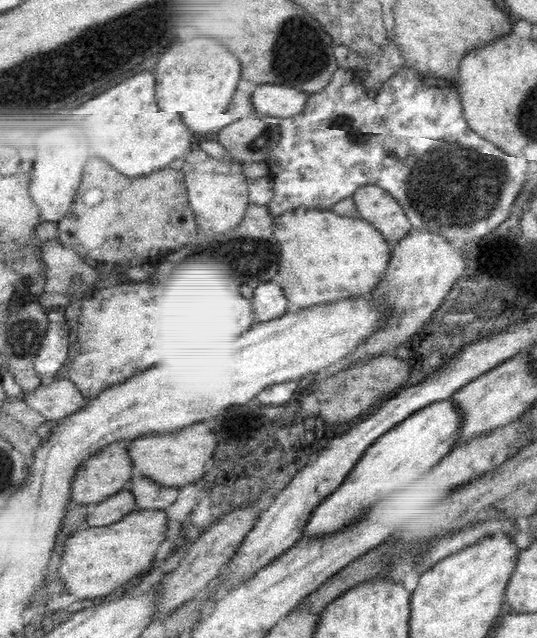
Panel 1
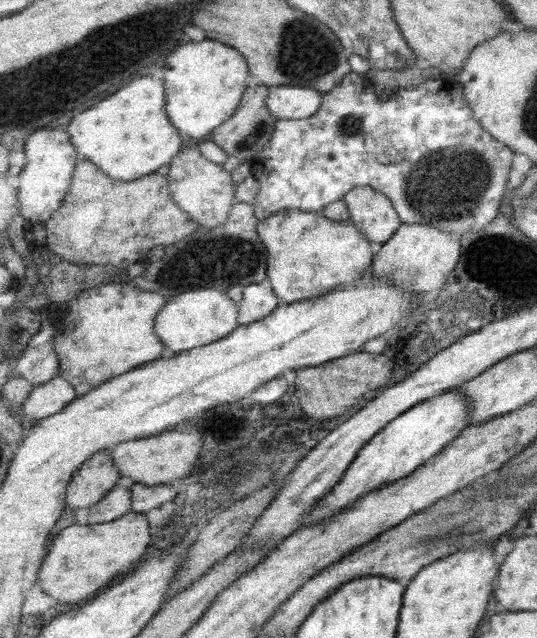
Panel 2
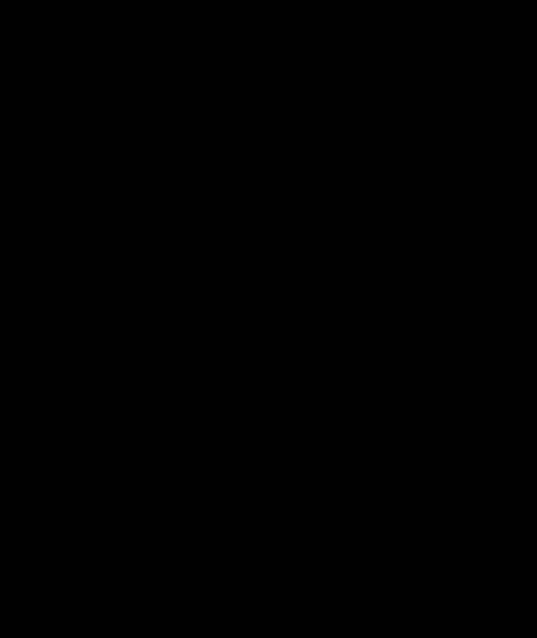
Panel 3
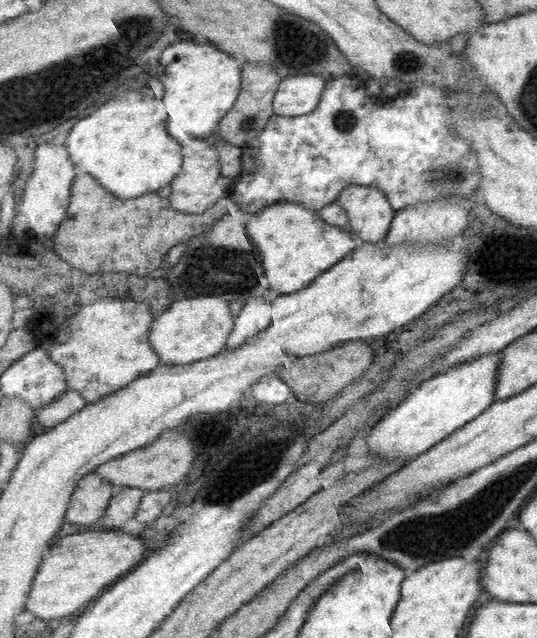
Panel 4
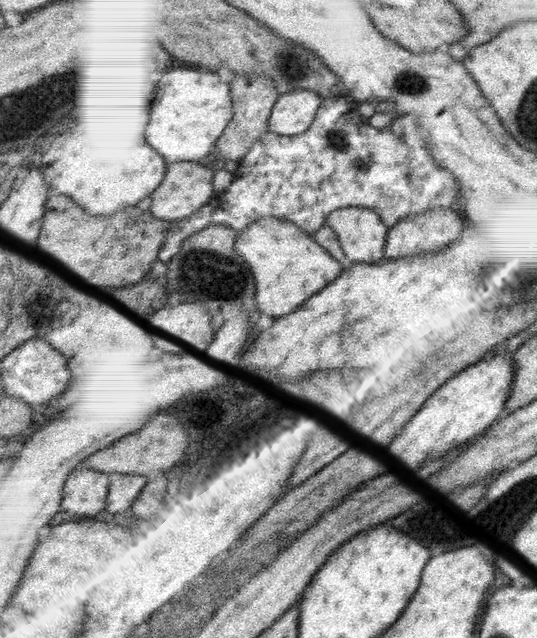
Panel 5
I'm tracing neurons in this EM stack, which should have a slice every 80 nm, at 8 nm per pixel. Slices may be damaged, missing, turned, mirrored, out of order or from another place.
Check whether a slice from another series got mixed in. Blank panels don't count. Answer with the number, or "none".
none

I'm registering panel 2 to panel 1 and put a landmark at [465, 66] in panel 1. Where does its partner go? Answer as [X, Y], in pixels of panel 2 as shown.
[475, 67]

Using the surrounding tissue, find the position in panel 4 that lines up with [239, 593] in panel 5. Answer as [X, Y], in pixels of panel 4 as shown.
[233, 611]

